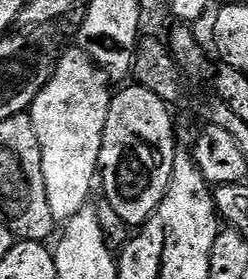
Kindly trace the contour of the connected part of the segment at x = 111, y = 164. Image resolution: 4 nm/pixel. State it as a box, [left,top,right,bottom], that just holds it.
[98,85,174,229]

